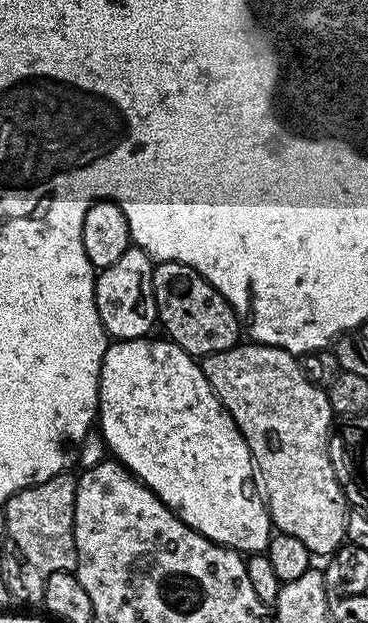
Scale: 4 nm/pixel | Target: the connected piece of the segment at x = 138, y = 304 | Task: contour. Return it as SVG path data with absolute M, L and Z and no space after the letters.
M131 245L113 265L101 268L94 280L94 300L107 336L111 340L144 339L158 323L152 277L156 263L144 249Z

